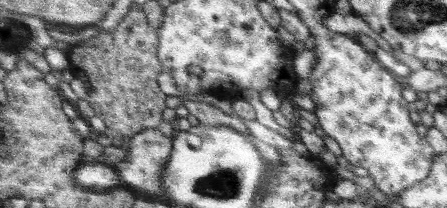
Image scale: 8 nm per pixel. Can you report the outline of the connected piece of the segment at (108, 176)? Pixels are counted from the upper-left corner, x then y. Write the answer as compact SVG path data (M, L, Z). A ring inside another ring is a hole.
M82 163L75 173L81 186L87 188L106 189L124 186L120 173L114 165L102 163Z

